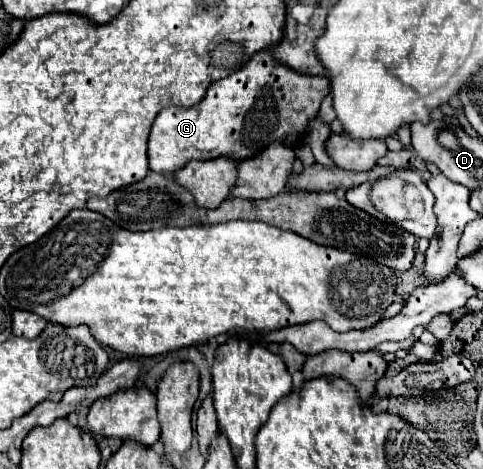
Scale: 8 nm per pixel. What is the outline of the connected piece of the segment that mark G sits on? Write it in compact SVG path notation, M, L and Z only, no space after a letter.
M263 49L255 53L241 69L237 69L229 77L213 81L201 103L193 107L161 109L149 133L149 143L147 143L149 169L155 173L175 173L183 169L191 159L215 159L221 155L229 155L237 161L243 161L243 159L255 157L277 139L285 139L289 145L297 145L305 137L309 119L319 113L319 105L329 91L331 91L331 85L327 77L297 73L287 65L277 63L271 57L269 49Z

